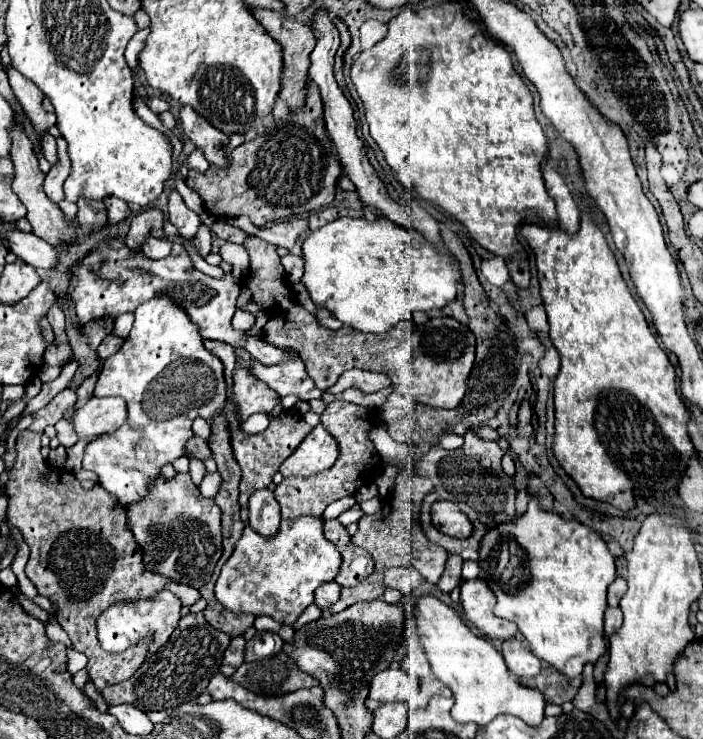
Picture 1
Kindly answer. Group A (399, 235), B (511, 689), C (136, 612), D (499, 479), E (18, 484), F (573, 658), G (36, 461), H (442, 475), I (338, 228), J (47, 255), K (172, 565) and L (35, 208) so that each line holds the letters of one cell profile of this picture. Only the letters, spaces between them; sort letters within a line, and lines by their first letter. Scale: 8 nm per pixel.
A I
B
C
D H
E G
F
J
K
L

